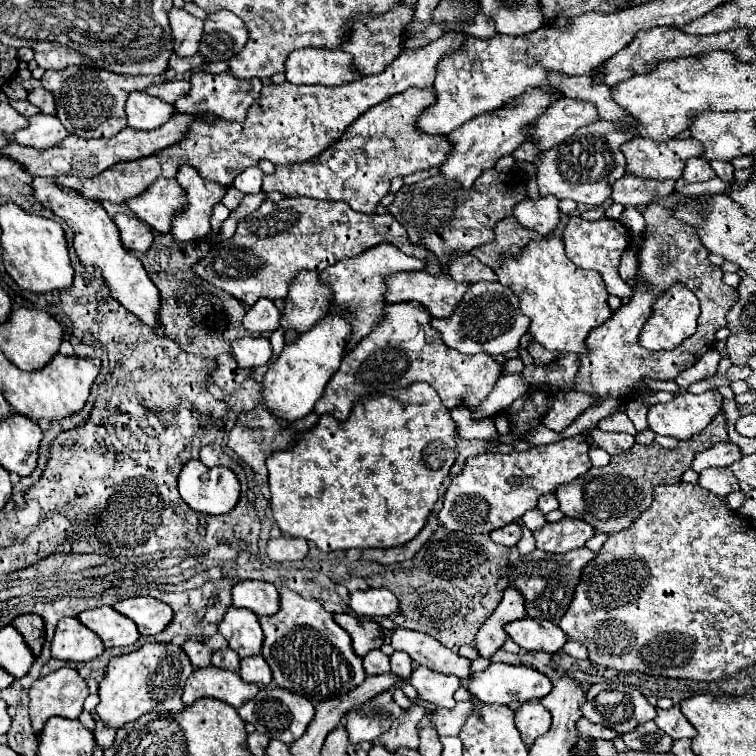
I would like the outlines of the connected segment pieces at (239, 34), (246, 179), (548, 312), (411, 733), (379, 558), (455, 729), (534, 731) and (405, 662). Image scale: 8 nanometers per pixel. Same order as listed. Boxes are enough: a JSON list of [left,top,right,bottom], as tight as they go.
[[198,10,248,62],[234,166,262,194],[496,234,612,356],[380,704,426,752],[362,508,438,564],[432,702,474,736],[514,702,550,746],[390,650,412,680]]

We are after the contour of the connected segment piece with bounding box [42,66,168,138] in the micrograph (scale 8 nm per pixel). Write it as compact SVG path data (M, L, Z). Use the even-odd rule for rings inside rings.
M68 66L64 70L46 70L42 76L42 86L54 94L56 116L70 134L80 138L110 138L126 128L124 104L130 92L146 90L146 86L164 84L166 80L166 72L160 76L132 76L96 70L90 66Z

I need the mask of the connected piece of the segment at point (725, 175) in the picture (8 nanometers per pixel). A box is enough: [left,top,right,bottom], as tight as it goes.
[710,160,734,182]

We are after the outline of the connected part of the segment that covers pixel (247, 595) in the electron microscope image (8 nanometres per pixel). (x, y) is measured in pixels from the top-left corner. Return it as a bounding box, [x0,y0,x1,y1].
[232,580,280,616]

